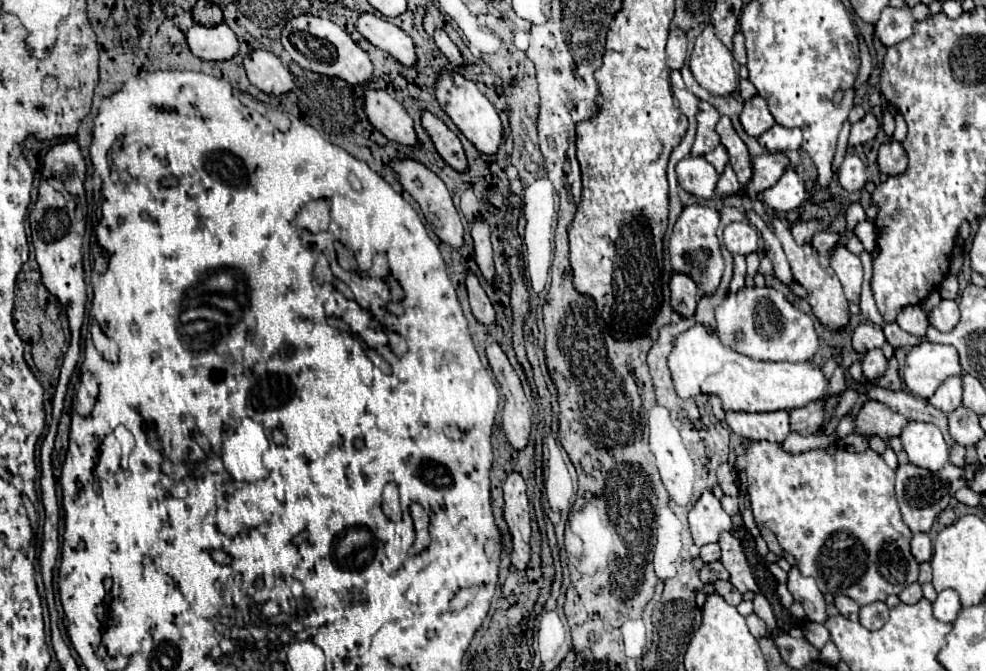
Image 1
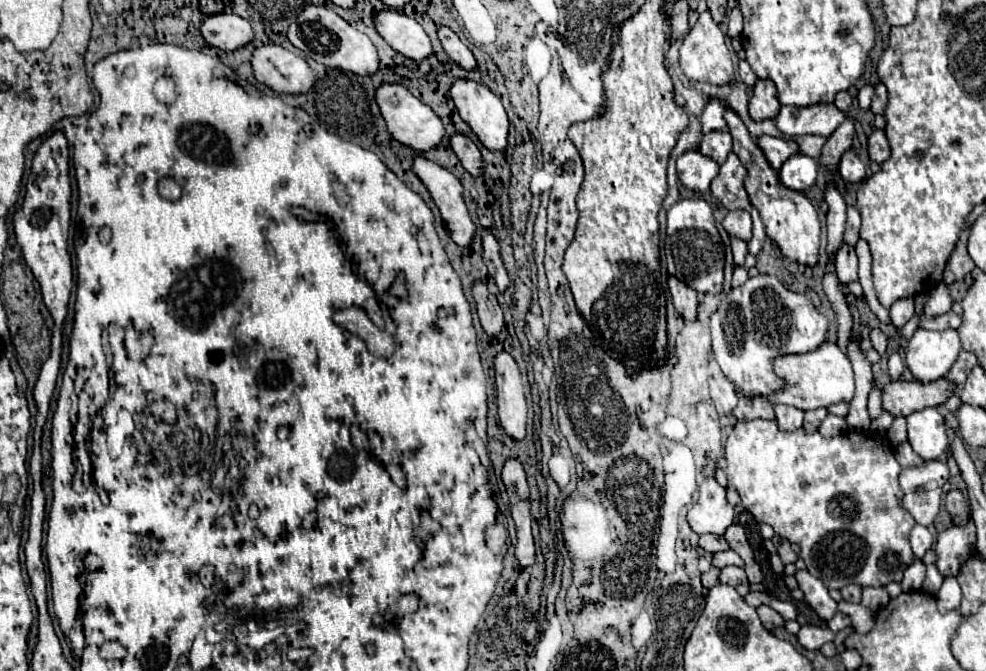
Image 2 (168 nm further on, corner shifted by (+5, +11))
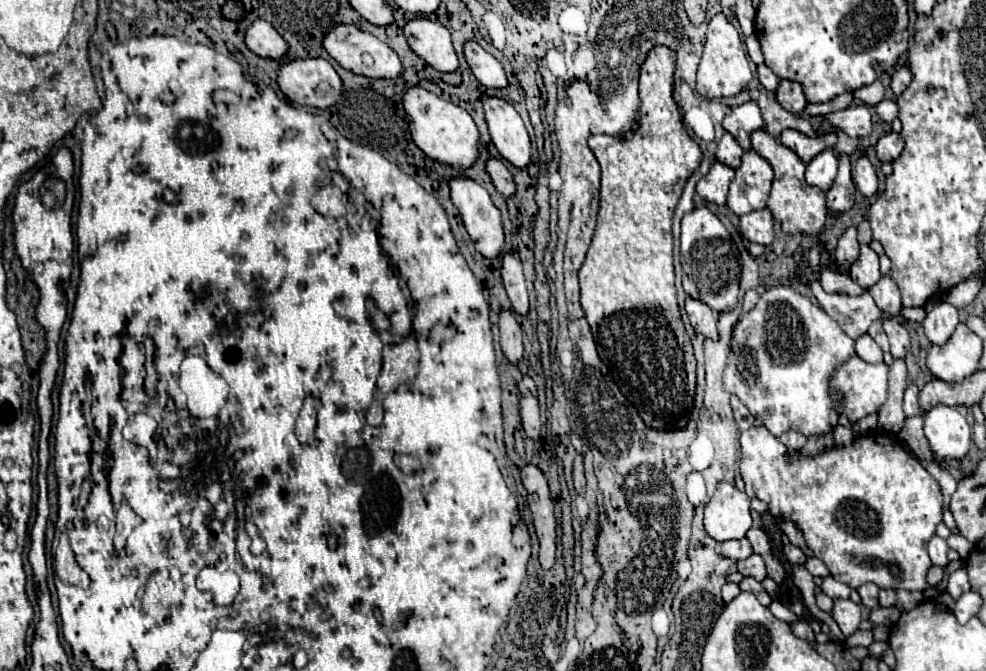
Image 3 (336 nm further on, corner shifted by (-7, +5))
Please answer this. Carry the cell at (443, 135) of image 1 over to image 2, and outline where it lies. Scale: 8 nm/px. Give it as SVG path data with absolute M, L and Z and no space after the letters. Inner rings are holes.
M454 134L450 138L450 146L452 150L456 152L458 160L462 162L462 166L472 174L472 176L478 176L482 174L482 156L480 156L480 150L476 148L476 144L462 136L462 134Z

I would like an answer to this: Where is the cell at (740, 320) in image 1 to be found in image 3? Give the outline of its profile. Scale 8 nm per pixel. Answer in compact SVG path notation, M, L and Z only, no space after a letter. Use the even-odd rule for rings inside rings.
M790 286L770 288L760 296L756 308L742 314L734 326L730 350L730 360L724 370L724 390L738 396L750 414L762 420L770 434L780 438L784 432L796 430L810 438L830 434L838 426L838 404L842 396L838 392L832 396L830 380L834 378L834 370L838 370L842 362L850 360L856 350L854 340L820 306L812 304Z

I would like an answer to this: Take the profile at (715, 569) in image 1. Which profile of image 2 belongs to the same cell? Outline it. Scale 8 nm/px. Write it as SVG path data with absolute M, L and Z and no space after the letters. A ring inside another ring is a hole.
M724 550L724 552L716 552L712 556L712 566L716 568L726 568L726 566L744 566L742 558L734 552L734 550Z

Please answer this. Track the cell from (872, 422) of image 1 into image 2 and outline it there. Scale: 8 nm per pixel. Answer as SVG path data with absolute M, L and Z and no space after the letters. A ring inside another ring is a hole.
M944 378L922 384L922 382L890 382L882 388L882 408L896 416L908 416L922 408L940 406L956 390L956 386Z

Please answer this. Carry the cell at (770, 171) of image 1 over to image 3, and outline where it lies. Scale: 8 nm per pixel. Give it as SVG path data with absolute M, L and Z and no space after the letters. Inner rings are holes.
M784 130L782 132L782 138L780 138L780 142L784 144L784 146L788 146L788 148L792 148L806 164L818 154L818 152L822 152L824 148L832 148L834 144L836 144L836 140L838 140L838 136L836 136L836 132L828 132L828 134L820 134L820 136L806 136L806 134L802 134L802 132L798 132L798 130Z

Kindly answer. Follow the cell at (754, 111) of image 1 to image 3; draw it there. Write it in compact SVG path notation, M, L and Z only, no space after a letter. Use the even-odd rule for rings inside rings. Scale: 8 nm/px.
M780 80L780 86L776 90L778 102L792 114L802 114L806 108L806 96L798 82L792 80Z

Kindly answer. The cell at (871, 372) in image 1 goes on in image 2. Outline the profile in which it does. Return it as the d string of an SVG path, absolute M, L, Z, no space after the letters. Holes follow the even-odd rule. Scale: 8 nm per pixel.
M872 328L872 330L870 330L870 342L872 342L872 348L874 348L880 356L884 356L886 346L888 346L888 338L886 338L886 334L884 334L880 328Z

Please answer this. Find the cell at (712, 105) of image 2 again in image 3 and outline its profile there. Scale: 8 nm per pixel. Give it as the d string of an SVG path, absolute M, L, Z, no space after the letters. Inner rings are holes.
M746 102L742 106L732 108L730 114L724 118L722 126L724 126L726 132L730 132L736 138L736 142L744 150L750 150L750 134L754 130L760 130L764 126L764 120L762 120L758 104Z

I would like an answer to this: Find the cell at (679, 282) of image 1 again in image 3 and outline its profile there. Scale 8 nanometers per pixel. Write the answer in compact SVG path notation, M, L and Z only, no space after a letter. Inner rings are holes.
M688 296L686 298L686 314L688 314L688 320L690 320L692 328L696 330L696 334L702 334L710 340L718 340L718 330L716 330L718 316L710 306Z

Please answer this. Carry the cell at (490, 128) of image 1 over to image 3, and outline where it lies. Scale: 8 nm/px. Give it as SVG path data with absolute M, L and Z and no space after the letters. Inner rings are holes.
M486 98L484 112L492 142L502 158L512 162L516 168L526 168L530 164L532 150L520 114L502 98Z

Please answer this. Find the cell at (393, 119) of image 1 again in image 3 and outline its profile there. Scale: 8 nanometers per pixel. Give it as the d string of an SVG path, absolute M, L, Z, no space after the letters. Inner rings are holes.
M416 86L404 94L404 110L408 116L412 140L426 156L448 166L474 166L480 156L480 132L474 118L464 108Z

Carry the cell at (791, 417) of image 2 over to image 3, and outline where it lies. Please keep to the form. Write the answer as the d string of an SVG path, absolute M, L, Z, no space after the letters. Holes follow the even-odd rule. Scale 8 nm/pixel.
M790 430L790 432L786 432L786 434L780 436L780 442L782 442L786 448L790 448L790 450L800 450L800 448L806 444L806 438L804 438L800 432Z

